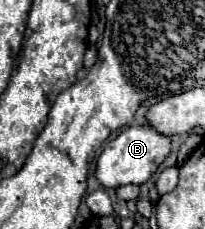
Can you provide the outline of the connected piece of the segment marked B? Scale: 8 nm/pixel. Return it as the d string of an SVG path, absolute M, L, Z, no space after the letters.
M149 124L131 126L103 148L101 156L97 158L95 178L105 188L119 188L125 184L143 184L153 176L157 166L167 158L169 150L171 150L171 140L159 134L157 130L153 130Z

